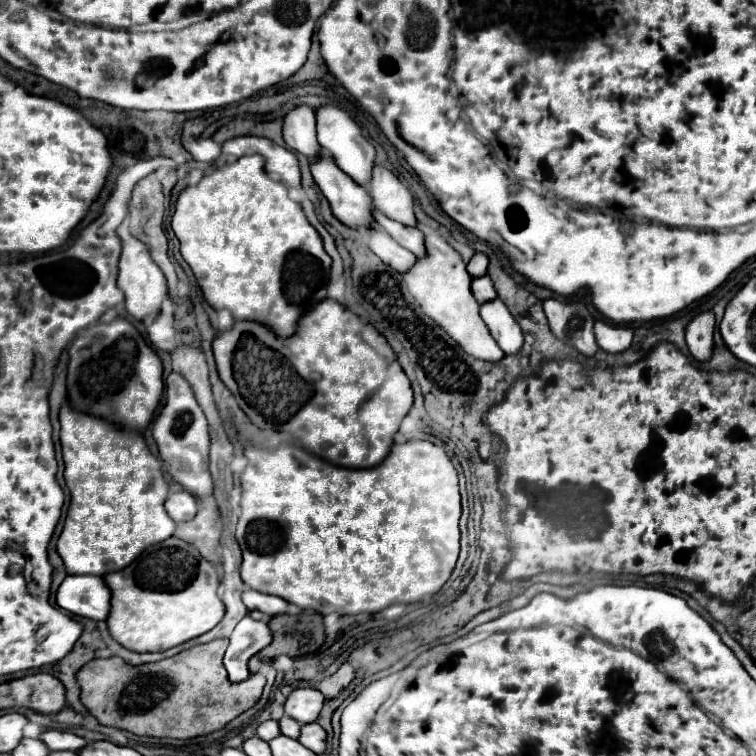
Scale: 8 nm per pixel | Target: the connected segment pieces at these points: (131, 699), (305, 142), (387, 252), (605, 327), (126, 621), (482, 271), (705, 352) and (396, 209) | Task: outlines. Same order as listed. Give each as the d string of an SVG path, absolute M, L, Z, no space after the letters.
M221 638L143 666L129 666L119 657L93 659L76 674L81 702L99 724L127 730L135 736L187 740L211 734L253 708L265 686L265 676L261 672L239 684L229 682L223 666L227 644L229 640Z
M299 106L285 116L283 138L291 150L307 156L309 162L323 156L323 148L315 136L315 112L309 106Z
M371 228L367 230L367 234L369 234L369 248L383 260L383 264L391 266L395 272L403 274L415 266L417 258L409 250L399 246L395 240L391 240L391 236L387 236L385 230Z
M595 322L595 340L601 350L609 354L625 352L633 342L633 330L627 326L615 326L609 322Z
M167 538L147 548L131 566L103 580L111 590L107 628L121 646L133 652L169 650L209 632L225 616L225 604L217 596L217 570L183 540Z
M475 254L475 256L471 258L471 262L467 264L469 276L471 276L471 278L485 276L485 274L487 274L487 264L489 264L489 260L487 260L485 254Z
M703 312L687 324L687 346L695 360L707 362L713 354L713 330L715 316L713 312Z
M373 168L373 178L367 190L373 198L373 206L381 214L405 226L417 226L417 218L413 212L413 196L387 168Z

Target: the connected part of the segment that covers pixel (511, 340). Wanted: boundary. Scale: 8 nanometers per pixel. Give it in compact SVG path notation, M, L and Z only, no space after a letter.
M497 298L491 304L481 306L481 318L487 324L491 336L499 344L499 348L505 352L505 356L517 354L523 346L523 332L507 306Z

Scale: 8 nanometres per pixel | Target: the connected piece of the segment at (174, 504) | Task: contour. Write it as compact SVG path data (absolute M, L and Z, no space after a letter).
M181 490L181 492L175 492L175 494L169 494L167 500L165 500L165 510L167 514L175 520L175 522L185 522L185 520L191 520L197 512L199 504L195 500L193 494Z

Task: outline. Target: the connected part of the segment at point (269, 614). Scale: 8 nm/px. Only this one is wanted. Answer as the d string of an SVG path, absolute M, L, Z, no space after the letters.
M247 590L243 592L243 602L247 604L247 608L253 610L261 610L265 614L267 620L279 616L279 614L287 614L289 602L279 598L279 596L269 596L269 594L259 594L255 590Z

